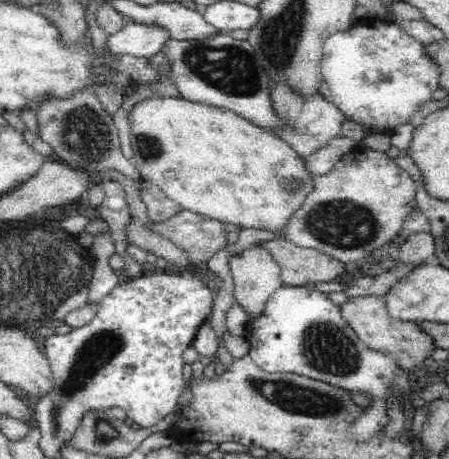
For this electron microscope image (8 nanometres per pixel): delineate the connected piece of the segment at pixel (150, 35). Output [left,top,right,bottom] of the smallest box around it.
[106,23,169,58]

